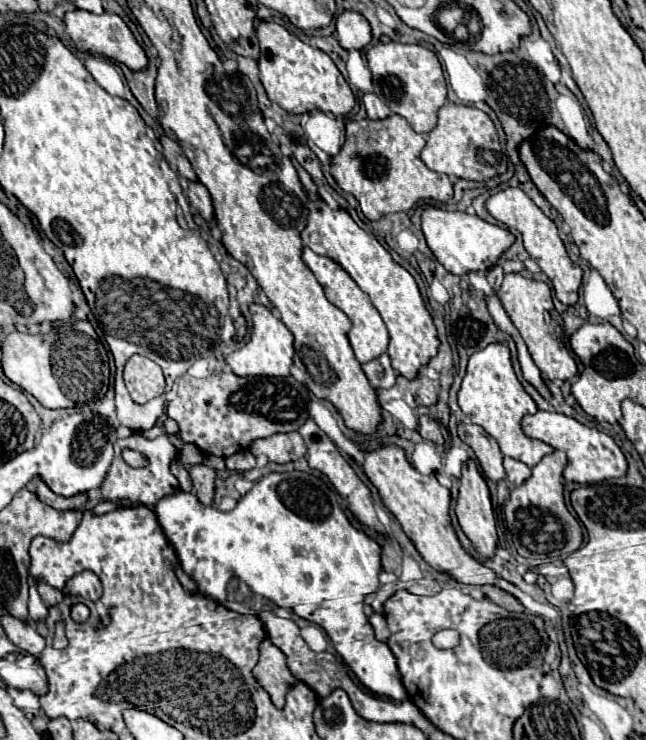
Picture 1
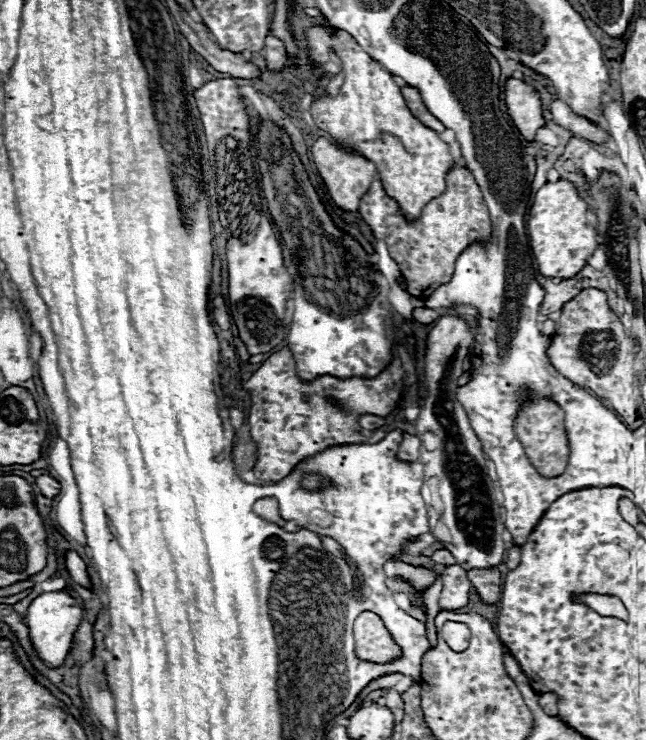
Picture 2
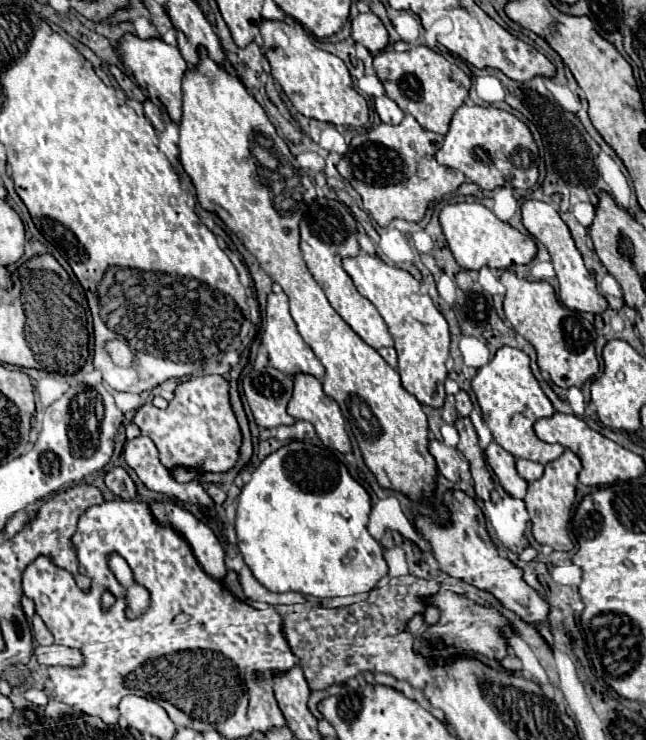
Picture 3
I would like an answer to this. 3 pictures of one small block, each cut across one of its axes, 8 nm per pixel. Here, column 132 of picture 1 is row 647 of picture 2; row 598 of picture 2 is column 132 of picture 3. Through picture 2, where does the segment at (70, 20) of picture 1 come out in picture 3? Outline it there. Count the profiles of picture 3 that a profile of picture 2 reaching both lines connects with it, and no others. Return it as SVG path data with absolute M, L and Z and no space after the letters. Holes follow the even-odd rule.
M124 34L118 40L116 52L120 56L120 62L126 68L126 74L148 94L158 96L158 100L166 106L170 118L178 122L182 116L182 74L186 72L186 60L182 58L178 48L172 48L164 44L160 38L148 38L142 40L134 34Z

